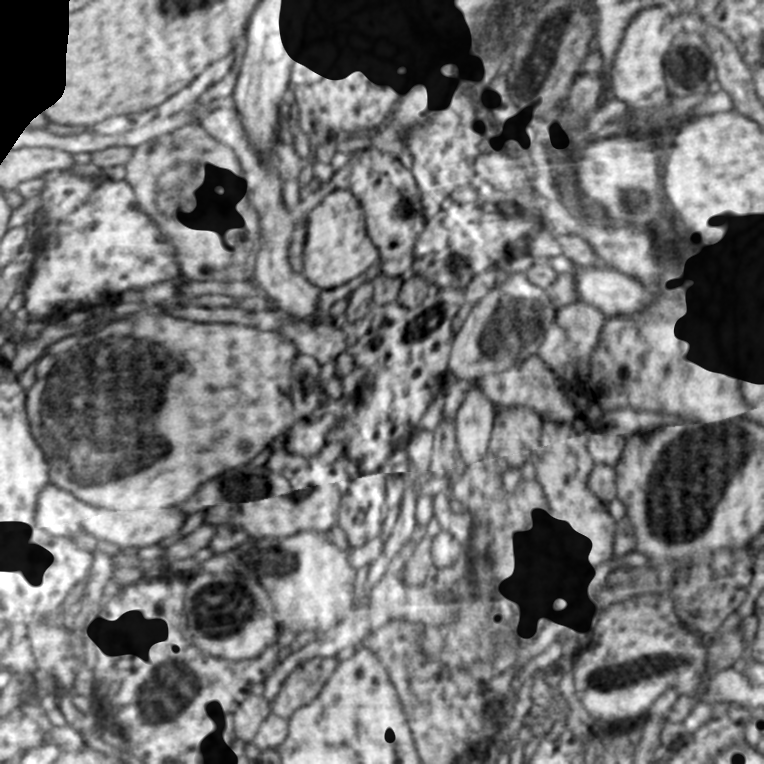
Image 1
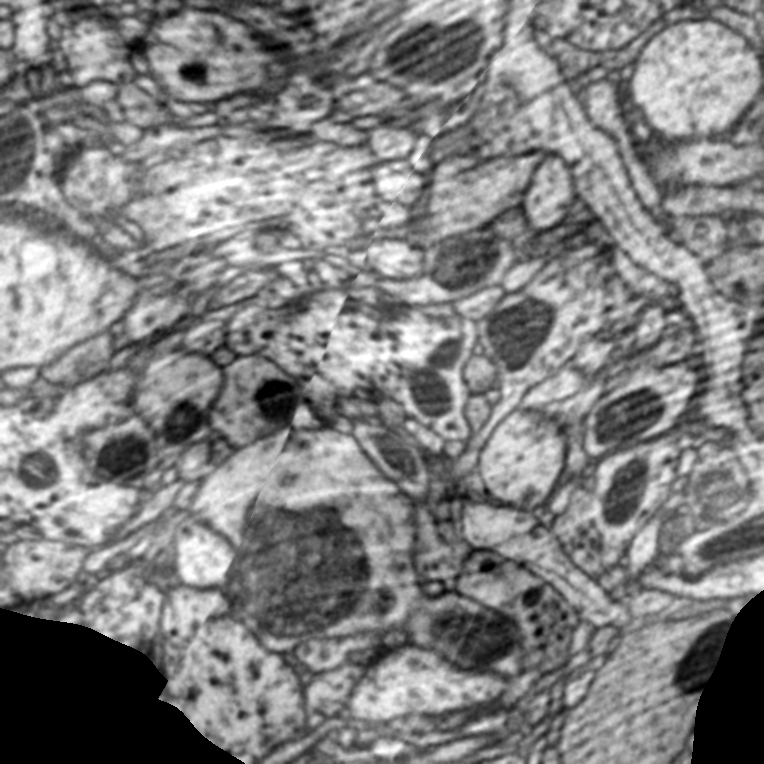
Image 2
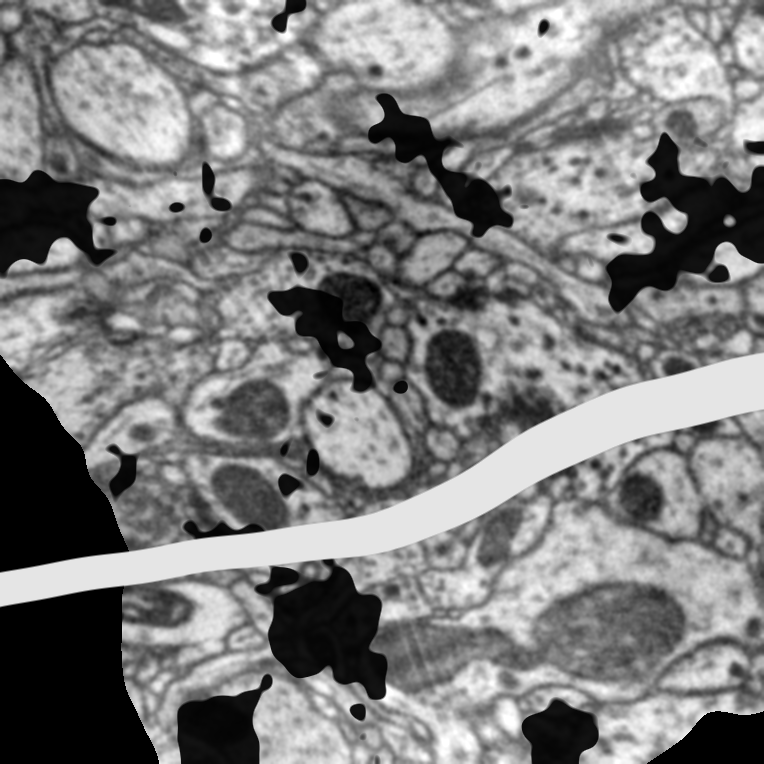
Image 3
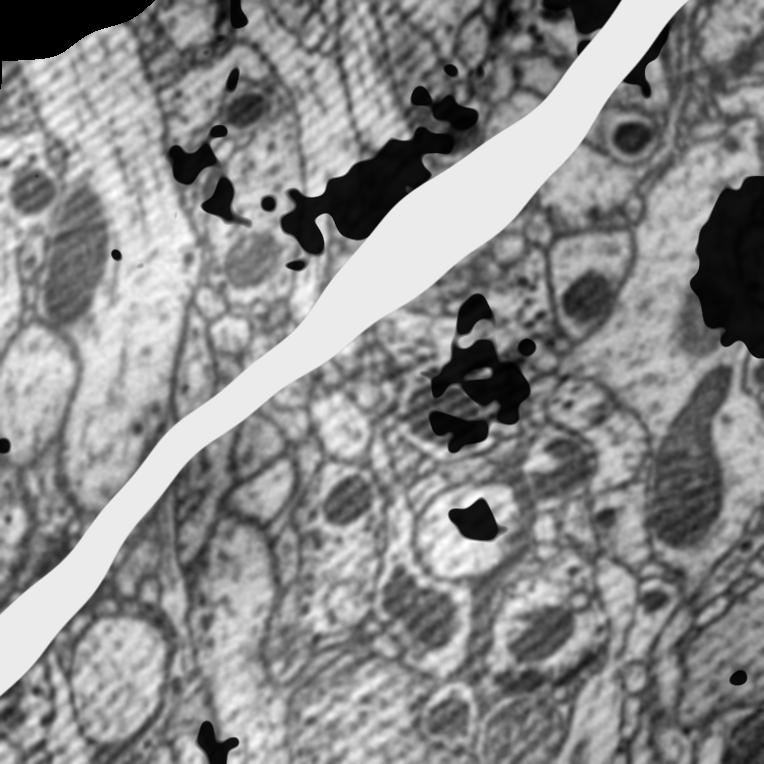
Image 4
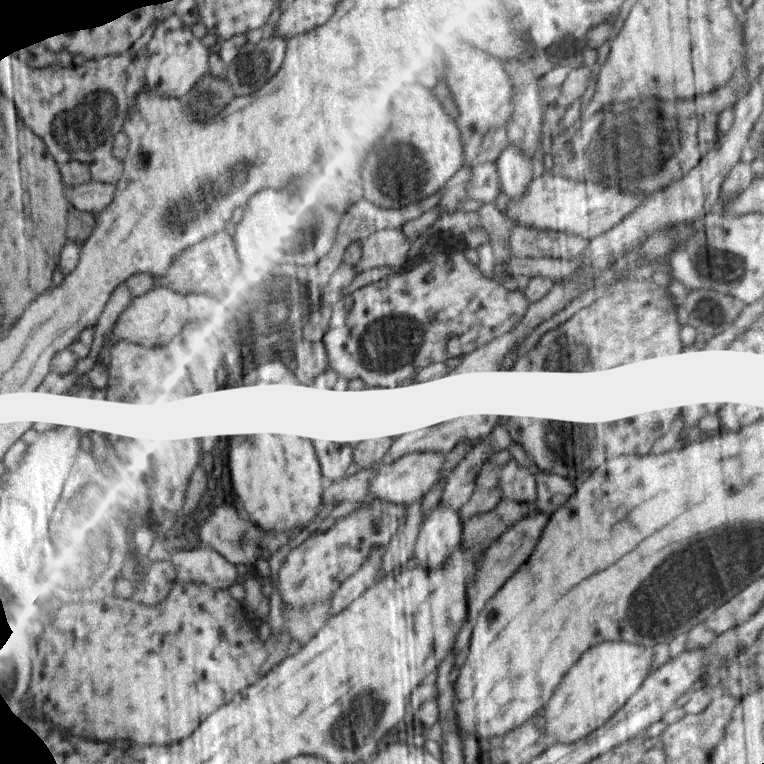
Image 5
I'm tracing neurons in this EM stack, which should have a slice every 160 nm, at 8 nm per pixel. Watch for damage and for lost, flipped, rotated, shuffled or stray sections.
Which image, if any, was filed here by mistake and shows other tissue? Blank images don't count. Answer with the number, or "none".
none

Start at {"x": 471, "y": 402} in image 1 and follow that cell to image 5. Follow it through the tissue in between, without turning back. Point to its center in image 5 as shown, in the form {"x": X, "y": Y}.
{"x": 410, "y": 478}

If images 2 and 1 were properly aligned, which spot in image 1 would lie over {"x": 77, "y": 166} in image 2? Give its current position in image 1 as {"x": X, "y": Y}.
{"x": 456, "y": 746}

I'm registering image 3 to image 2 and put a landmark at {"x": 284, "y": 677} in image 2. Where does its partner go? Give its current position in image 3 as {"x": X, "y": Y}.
{"x": 607, "y": 729}

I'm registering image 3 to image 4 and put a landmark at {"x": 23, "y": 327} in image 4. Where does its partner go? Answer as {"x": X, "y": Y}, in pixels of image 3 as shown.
{"x": 415, "y": 9}

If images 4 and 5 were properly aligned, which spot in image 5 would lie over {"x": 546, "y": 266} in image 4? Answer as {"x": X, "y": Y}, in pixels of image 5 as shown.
{"x": 466, "y": 173}

